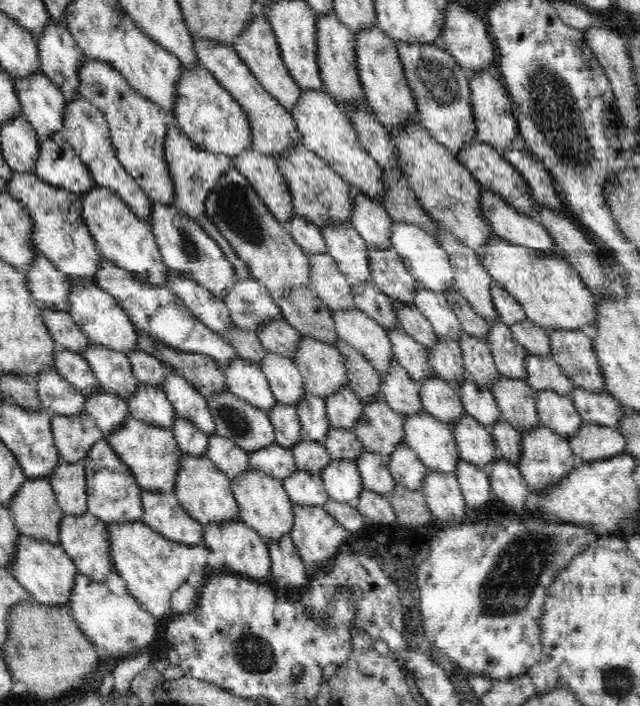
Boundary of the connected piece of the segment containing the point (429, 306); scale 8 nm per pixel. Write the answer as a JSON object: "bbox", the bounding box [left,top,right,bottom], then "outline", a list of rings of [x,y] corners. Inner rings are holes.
{"bbox":[415,280,462,340],"outline":[[[416,280],[415,306],[428,318],[436,334],[450,340],[460,340],[462,325],[444,293],[432,292]]]}

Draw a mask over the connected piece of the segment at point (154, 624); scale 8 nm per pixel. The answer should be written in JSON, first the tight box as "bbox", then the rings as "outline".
{"bbox":[67,573,158,657],"outline":[[[79,573],[72,588],[70,604],[67,605],[74,615],[80,631],[92,641],[99,651],[113,657],[128,657],[136,653],[148,652],[150,644],[158,636],[158,623],[155,617],[140,607],[130,593],[112,593],[103,582],[92,580]]]}

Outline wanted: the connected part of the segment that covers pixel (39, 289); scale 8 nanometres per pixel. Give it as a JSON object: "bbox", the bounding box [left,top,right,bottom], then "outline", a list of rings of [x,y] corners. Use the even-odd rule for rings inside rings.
{"bbox":[26,250,73,312],"outline":[[[37,250],[26,274],[28,289],[36,302],[50,311],[68,312],[73,280],[60,272],[44,253]]]}

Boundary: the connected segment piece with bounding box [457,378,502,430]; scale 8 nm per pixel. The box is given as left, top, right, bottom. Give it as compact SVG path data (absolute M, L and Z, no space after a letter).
M468 378L457 392L467 414L475 418L482 426L491 430L491 427L502 419L498 403L489 388L478 386Z

